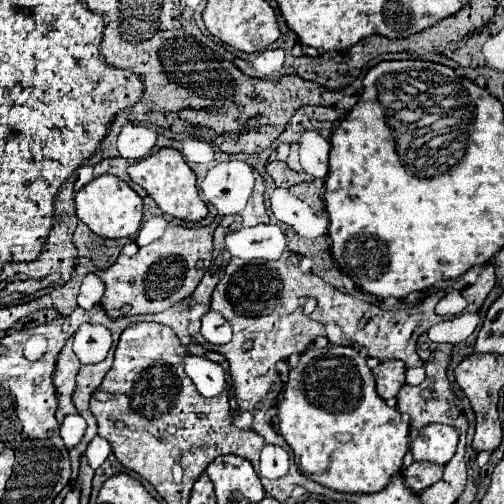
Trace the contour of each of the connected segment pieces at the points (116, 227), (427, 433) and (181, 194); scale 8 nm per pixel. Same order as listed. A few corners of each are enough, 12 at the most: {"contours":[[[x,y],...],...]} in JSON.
{"contours":[[[112,174],[76,194],[78,218],[102,238],[142,222],[142,198]],[[446,424],[420,428],[414,462],[448,464],[458,430]],[[174,148],[138,160],[128,176],[164,214],[208,216],[196,174]]]}

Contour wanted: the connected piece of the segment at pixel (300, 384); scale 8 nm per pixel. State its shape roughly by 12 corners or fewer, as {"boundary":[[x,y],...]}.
{"boundary":[[352,346],[308,348],[278,430],[306,478],[374,494],[410,426]]}

